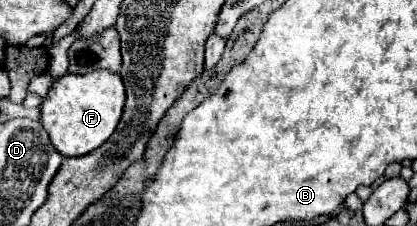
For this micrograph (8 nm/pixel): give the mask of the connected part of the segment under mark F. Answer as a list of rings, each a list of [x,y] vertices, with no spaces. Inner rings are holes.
[[[95,70],[91,74],[71,74],[53,80],[49,94],[43,98],[41,124],[49,134],[51,144],[65,158],[85,156],[91,150],[99,148],[117,128],[125,104],[125,88],[119,74],[109,70]]]

